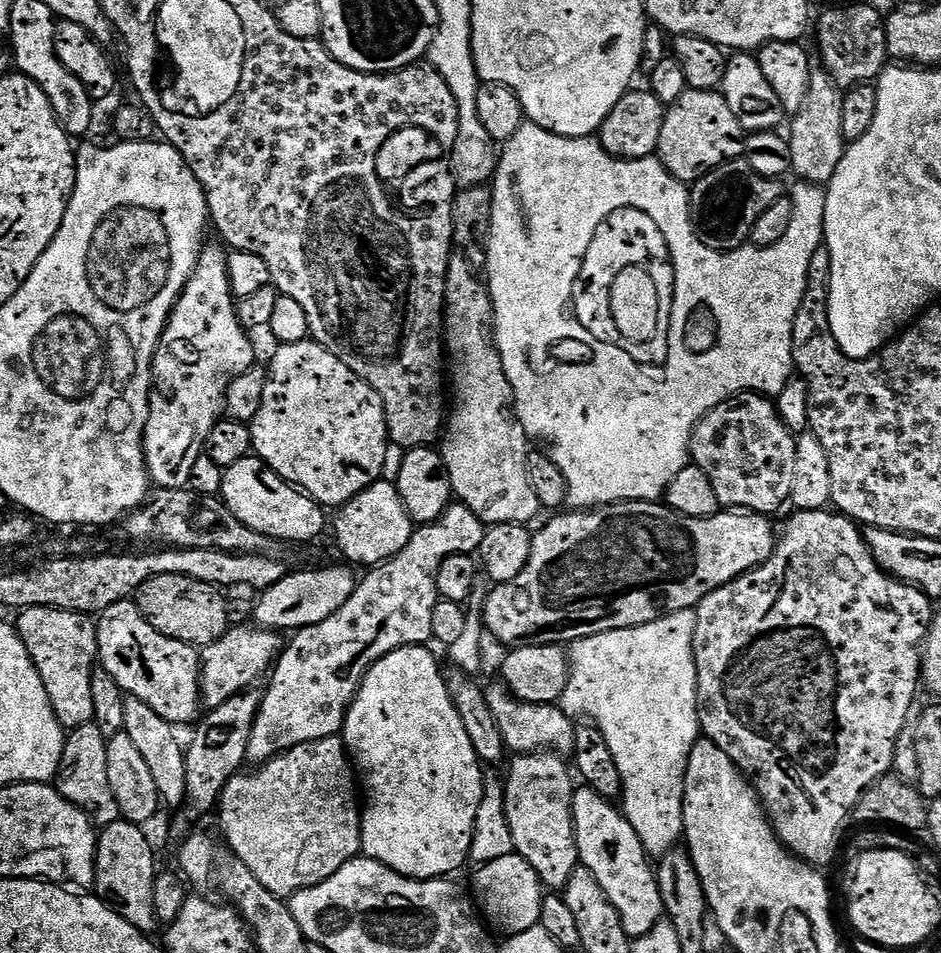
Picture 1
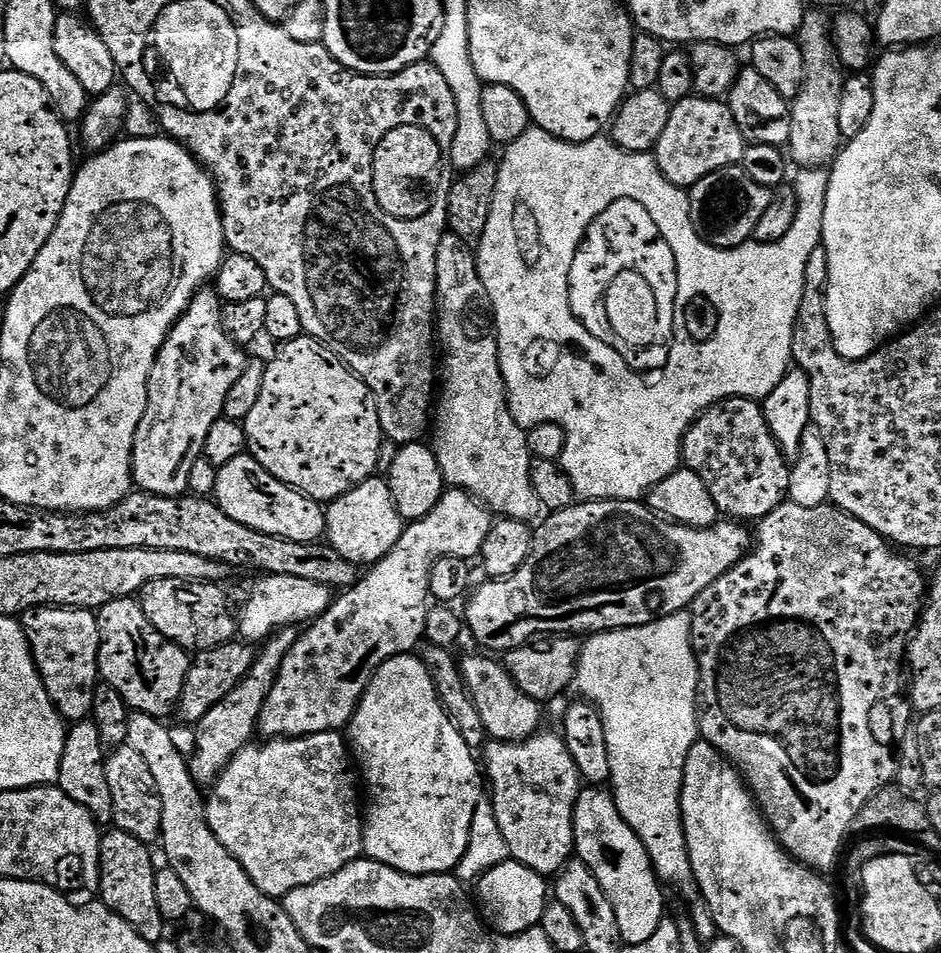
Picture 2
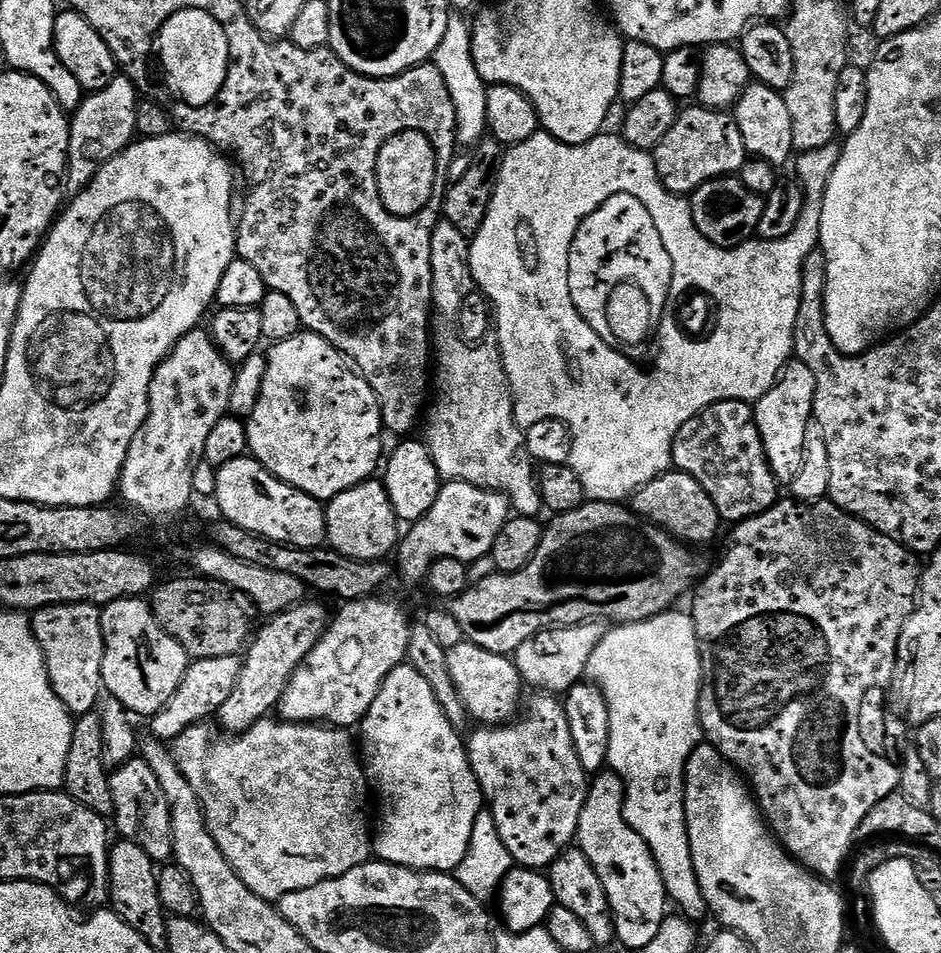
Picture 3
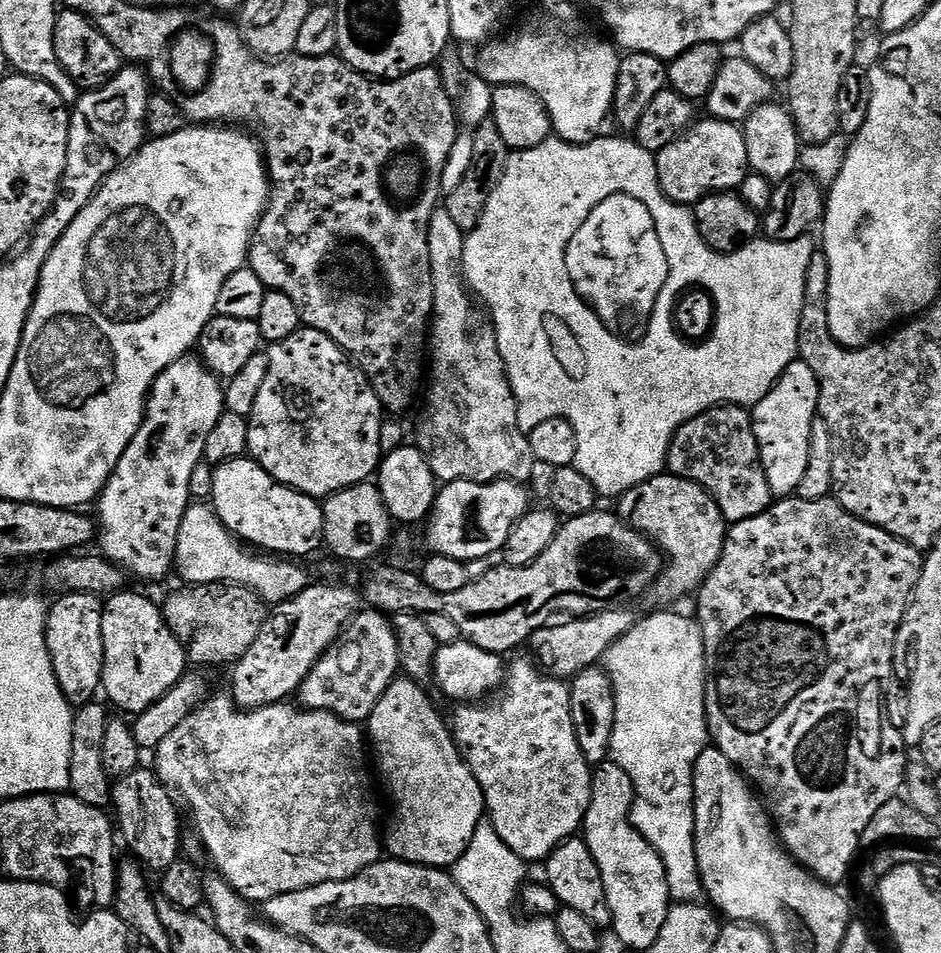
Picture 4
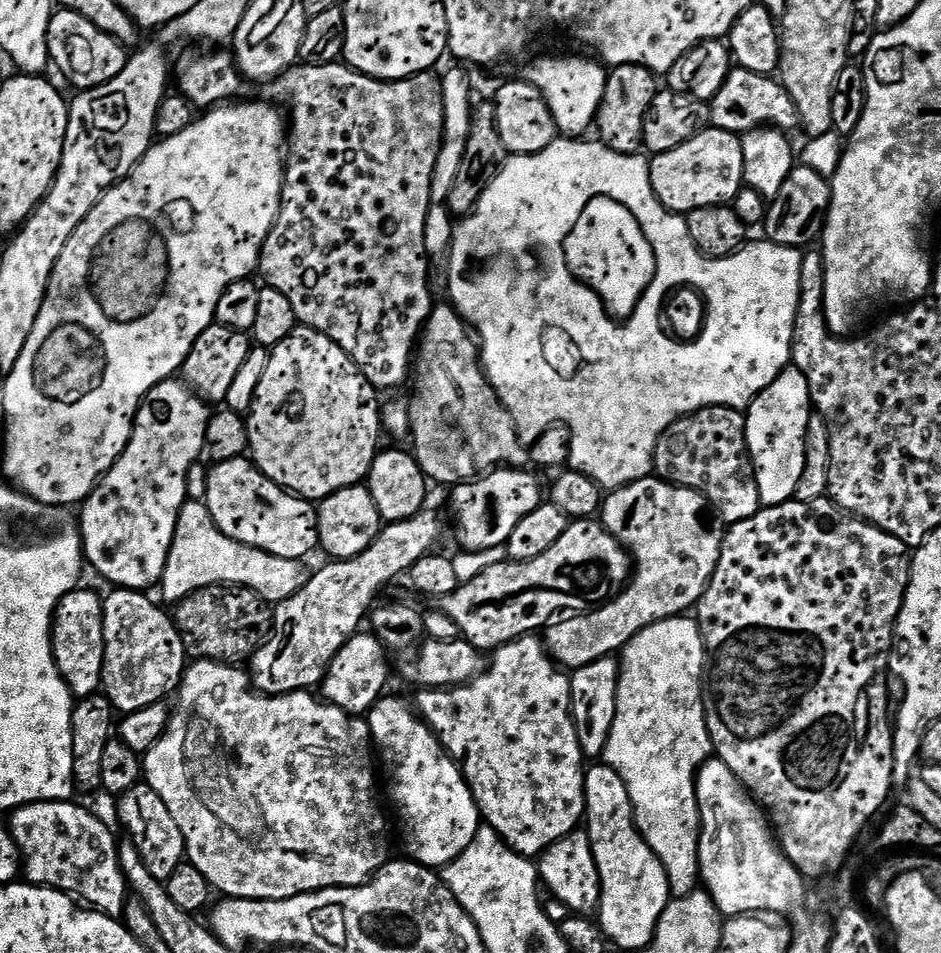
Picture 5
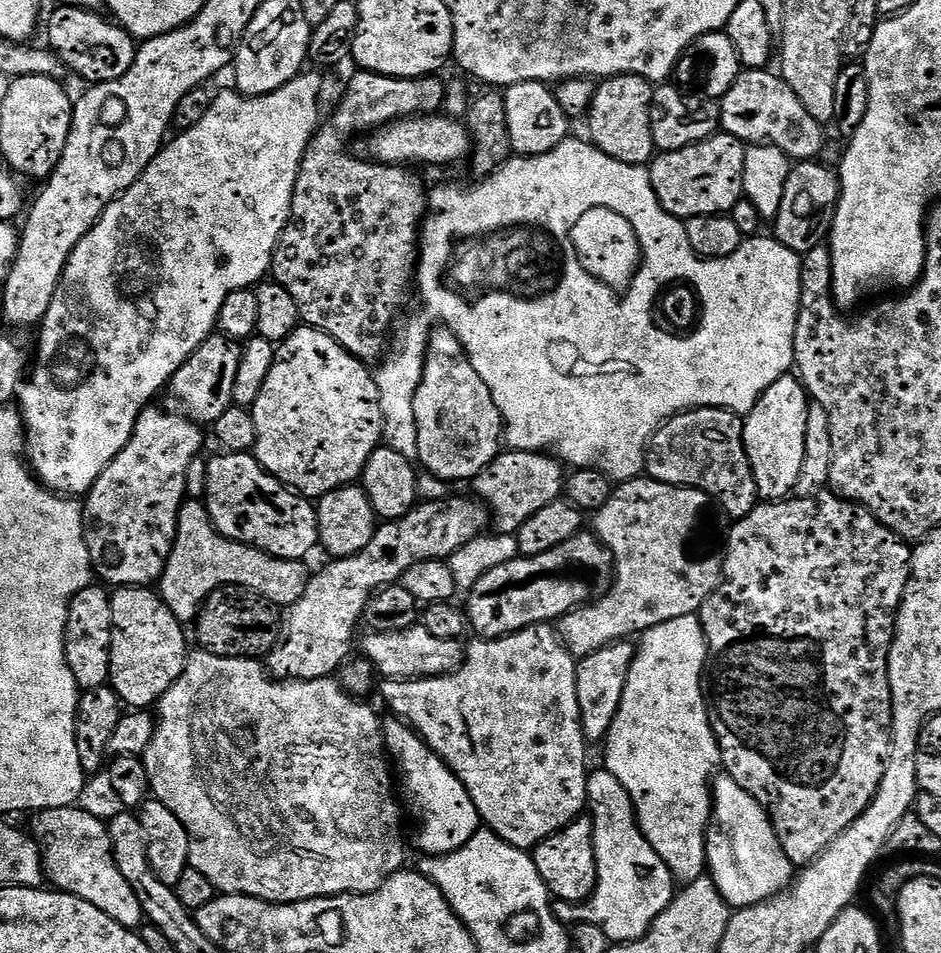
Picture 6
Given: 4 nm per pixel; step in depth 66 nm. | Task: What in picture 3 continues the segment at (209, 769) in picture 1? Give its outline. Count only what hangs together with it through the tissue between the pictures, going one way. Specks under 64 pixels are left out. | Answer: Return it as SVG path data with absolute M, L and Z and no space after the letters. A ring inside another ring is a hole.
M305 598L277 616L267 617L263 622L265 624L261 628L259 625L243 653L238 682L234 682L230 698L222 702L218 713L218 721L228 734L239 734L247 728L253 728L271 713L268 712L271 708L273 711L279 705L294 670L304 661L306 654L310 654L323 632L328 631L330 612L318 601Z

